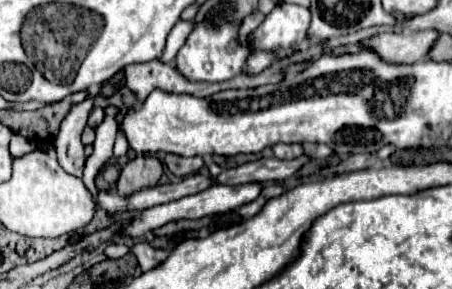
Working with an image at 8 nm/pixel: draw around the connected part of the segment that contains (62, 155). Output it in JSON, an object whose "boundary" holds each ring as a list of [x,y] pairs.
{"boundary":[[[87,93],[85,101],[75,103],[71,107],[69,115],[61,121],[59,135],[53,141],[59,165],[67,173],[77,175],[77,177],[81,177],[83,165],[85,165],[85,153],[83,153],[81,133],[83,133],[83,127],[87,125],[87,117],[89,117],[89,113],[93,109],[93,101],[95,101],[95,95]]]}

